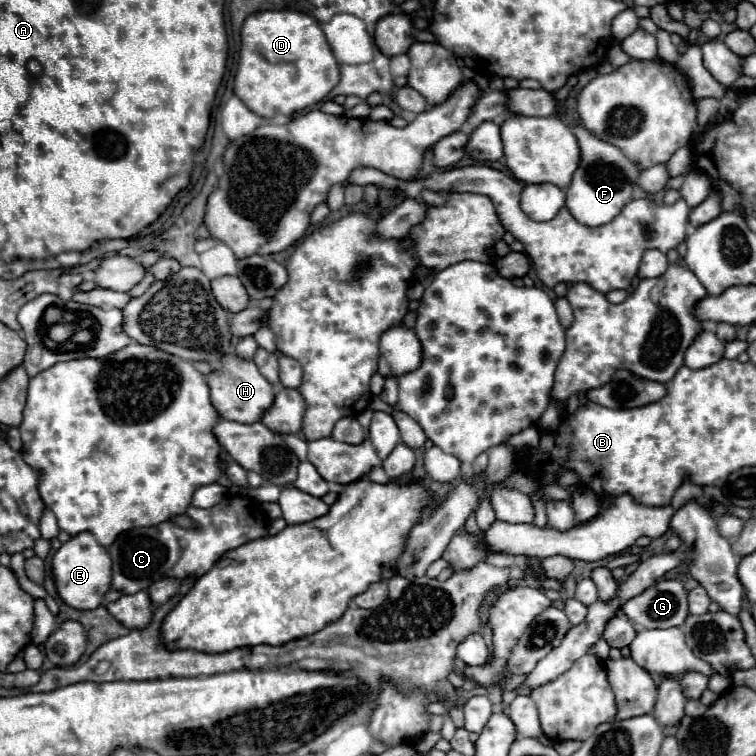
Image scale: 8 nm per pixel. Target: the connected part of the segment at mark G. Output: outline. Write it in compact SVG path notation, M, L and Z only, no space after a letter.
M659 580L623 606L625 616L641 628L681 626L689 614L687 590L677 580Z

